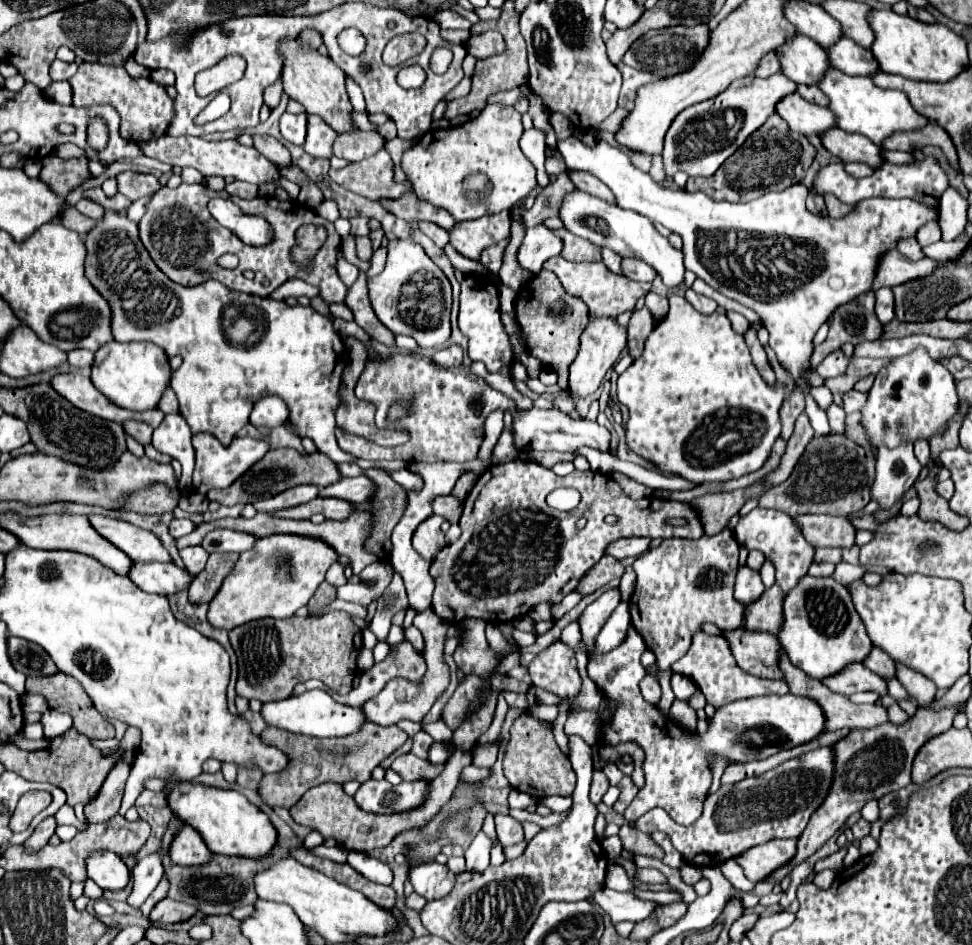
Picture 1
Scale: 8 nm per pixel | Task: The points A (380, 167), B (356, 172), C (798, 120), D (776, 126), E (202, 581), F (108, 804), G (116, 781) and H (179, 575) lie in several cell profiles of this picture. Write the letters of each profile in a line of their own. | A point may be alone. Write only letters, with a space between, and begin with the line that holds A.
A B
C
D
E
F G
H

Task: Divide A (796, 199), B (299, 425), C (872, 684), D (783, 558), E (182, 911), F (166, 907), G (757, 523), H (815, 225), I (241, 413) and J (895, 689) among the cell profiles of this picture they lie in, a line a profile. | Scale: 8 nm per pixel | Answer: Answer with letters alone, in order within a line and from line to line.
A H
B I
C
D G
E F
J

